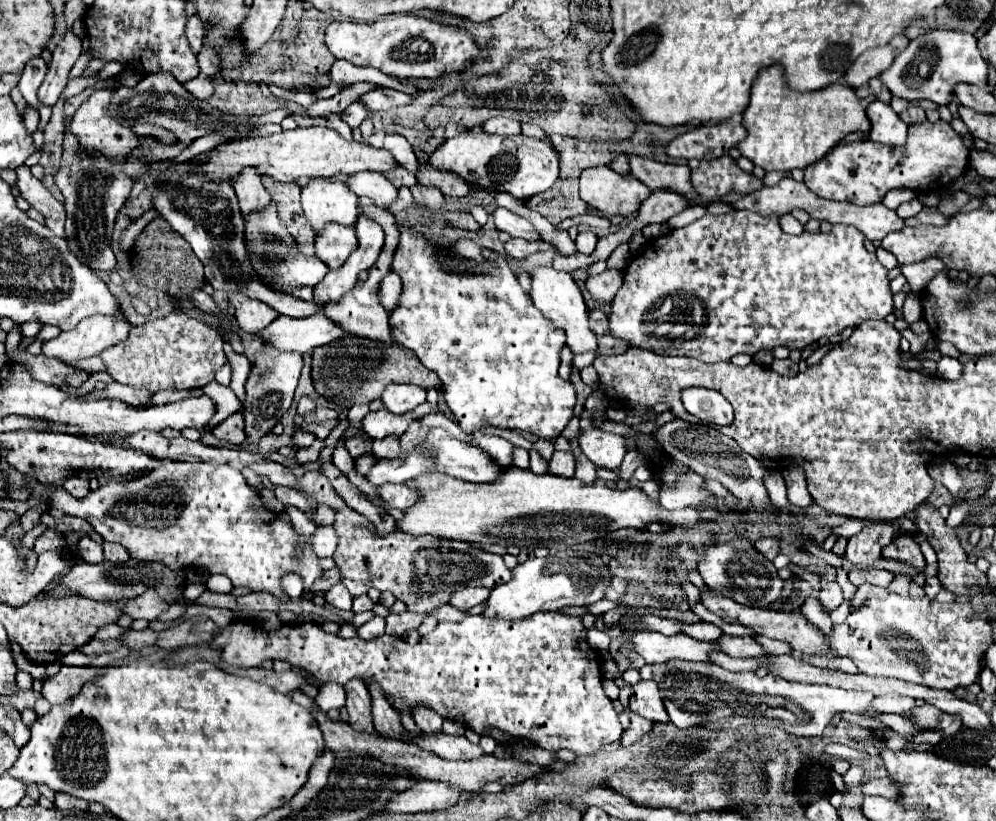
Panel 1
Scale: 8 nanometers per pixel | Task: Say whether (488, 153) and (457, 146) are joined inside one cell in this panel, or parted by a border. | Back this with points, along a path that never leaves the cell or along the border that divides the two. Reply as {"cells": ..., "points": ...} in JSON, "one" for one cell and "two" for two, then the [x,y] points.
{"cells":"one","points":[[473,150]]}

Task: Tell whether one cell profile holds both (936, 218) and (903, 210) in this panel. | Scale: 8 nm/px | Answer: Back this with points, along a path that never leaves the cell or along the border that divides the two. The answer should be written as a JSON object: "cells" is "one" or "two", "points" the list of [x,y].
{"cells":"two","points":[[904,220],[918,215],[918,213],[922,211],[923,207]]}

